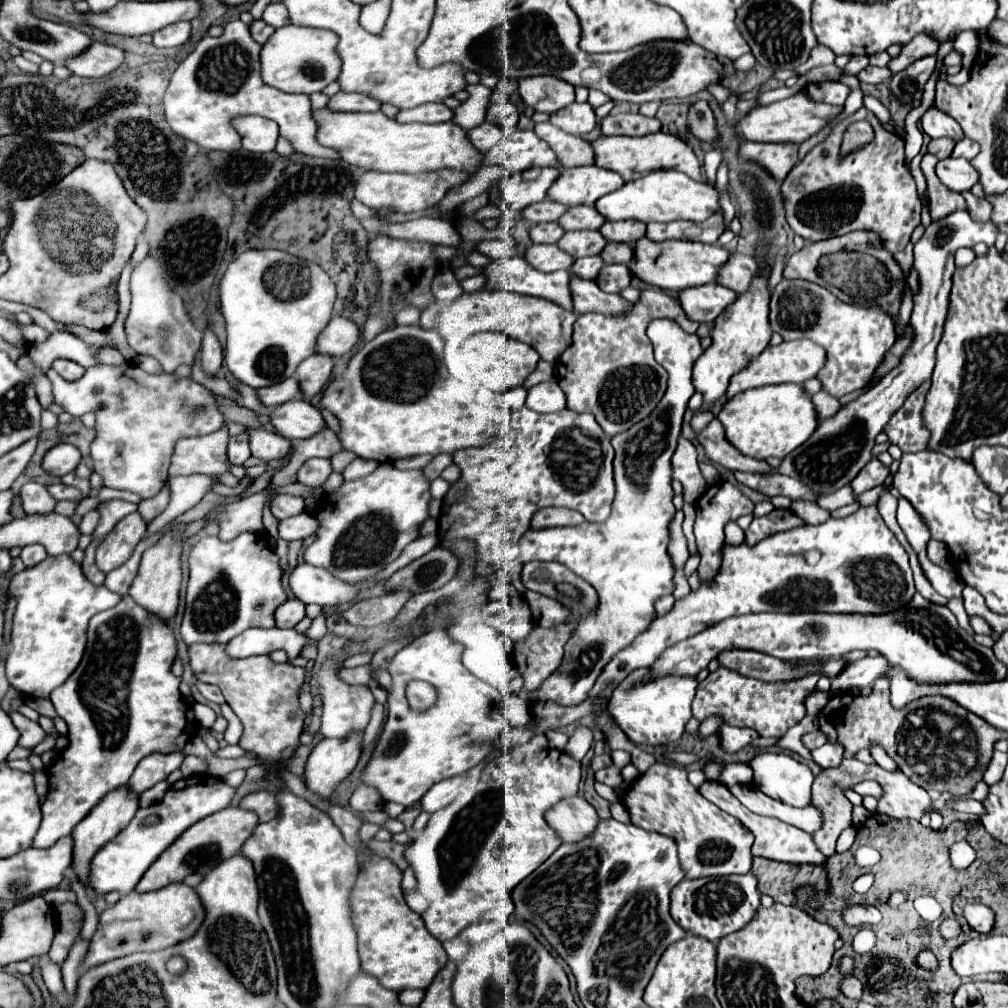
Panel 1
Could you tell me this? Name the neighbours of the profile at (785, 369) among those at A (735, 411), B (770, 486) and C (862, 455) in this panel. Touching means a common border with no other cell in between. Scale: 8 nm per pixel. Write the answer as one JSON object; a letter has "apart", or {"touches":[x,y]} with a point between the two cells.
{"A":{"touches":[745,390]},"B":"apart","C":"apart"}

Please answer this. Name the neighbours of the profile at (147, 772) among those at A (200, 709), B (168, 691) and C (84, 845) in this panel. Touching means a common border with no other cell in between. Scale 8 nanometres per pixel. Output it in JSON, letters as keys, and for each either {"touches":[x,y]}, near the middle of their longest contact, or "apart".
{"A":"apart","B":{"touches":[147,756]},"C":{"touches":[132,789]}}

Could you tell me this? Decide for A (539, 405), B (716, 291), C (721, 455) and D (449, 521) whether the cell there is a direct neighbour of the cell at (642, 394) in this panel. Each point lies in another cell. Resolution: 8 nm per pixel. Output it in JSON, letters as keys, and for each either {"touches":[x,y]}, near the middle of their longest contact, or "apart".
{"A":{"touches":[562,391]},"B":{"touches":[685,312]},"C":"apart","D":{"touches":[594,418]}}

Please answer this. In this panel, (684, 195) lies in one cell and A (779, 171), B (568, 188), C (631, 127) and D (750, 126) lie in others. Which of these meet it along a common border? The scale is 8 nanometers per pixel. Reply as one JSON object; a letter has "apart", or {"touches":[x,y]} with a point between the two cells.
{"A":"apart","B":{"touches":[609,192]},"C":"apart","D":"apart"}

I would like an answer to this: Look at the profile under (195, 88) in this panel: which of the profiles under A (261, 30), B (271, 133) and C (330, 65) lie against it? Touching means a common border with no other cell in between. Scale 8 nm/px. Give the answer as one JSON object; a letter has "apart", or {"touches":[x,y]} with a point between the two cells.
{"A":{"touches":[254,38]},"B":{"touches":[255,115]},"C":{"touches":[274,86]}}

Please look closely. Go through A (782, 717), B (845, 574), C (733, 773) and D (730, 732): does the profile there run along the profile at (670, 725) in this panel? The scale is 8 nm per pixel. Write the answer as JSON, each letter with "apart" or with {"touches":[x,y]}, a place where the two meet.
{"A":{"touches":[693,700]},"B":{"touches":[625,678]},"C":"apart","D":"apart"}

